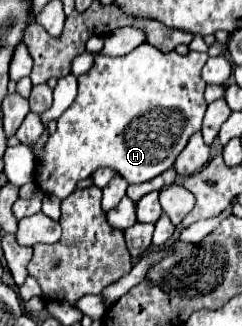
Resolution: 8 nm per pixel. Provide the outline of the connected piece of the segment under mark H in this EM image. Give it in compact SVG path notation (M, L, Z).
M143 43L121 57L97 55L95 65L85 75L77 77L79 93L71 107L59 117L57 131L49 135L43 153L37 157L35 185L39 185L47 195L51 193L65 199L77 189L79 181L91 177L99 167L115 169L131 185L145 183L173 167L189 137L201 131L203 125L207 103L203 99L205 81L201 79L201 67L207 57L207 53L199 51L191 51L185 57L175 51L163 53L149 43Z

